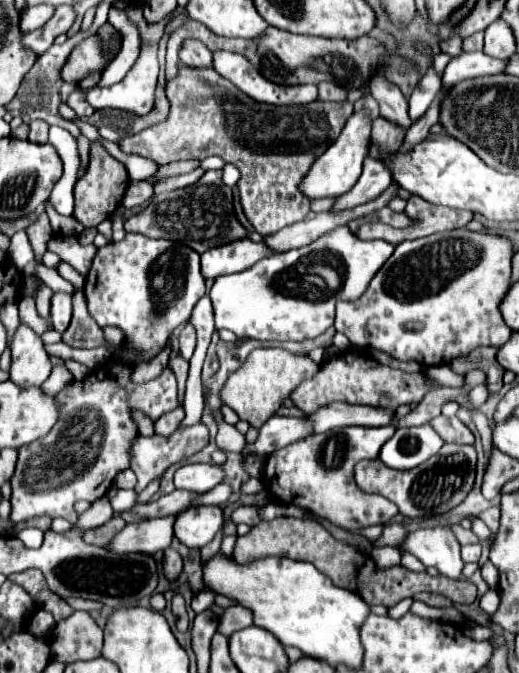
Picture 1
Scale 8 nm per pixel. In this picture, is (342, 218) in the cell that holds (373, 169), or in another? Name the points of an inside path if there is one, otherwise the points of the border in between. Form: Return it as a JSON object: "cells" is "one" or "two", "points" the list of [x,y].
{"cells":"two","points":[[331,211],[342,211],[361,206],[383,194],[384,190],[387,190],[393,181]]}

